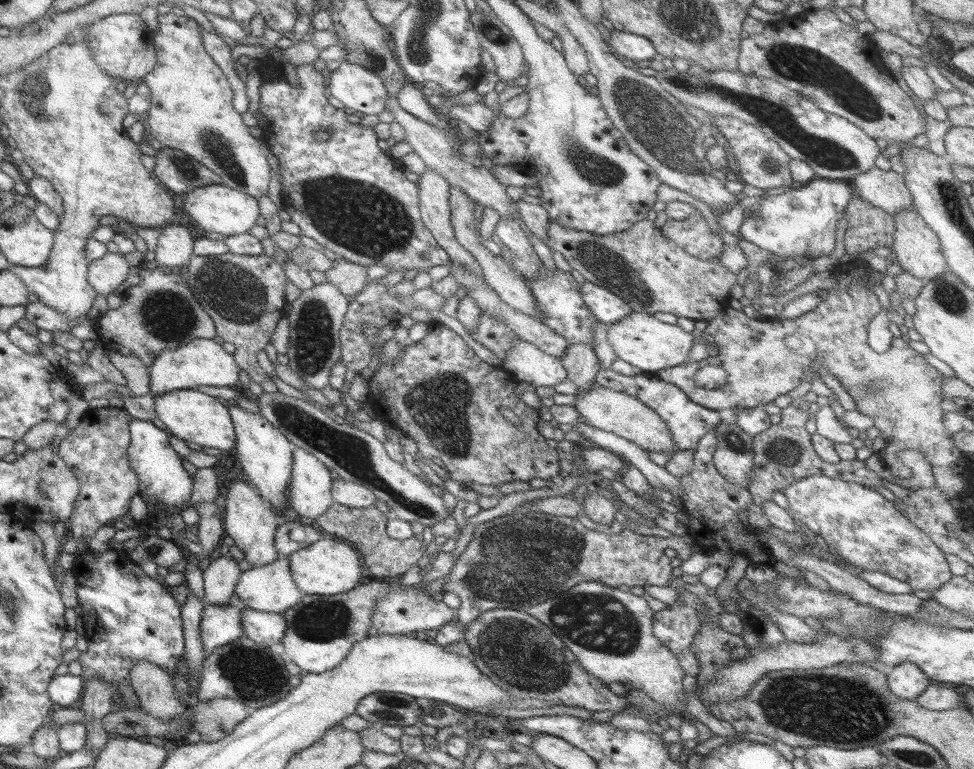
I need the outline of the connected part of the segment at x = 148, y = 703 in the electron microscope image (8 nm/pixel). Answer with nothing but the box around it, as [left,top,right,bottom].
[130,660,183,721]

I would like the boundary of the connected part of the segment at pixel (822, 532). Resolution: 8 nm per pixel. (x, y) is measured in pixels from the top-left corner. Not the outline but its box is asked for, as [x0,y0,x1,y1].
[783,476,953,592]

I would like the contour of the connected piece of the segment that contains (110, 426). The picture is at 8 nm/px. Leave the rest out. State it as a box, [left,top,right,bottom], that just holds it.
[58,406,139,542]

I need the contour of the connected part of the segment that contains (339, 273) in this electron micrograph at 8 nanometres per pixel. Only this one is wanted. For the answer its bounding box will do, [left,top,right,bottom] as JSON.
[325,259,370,297]

